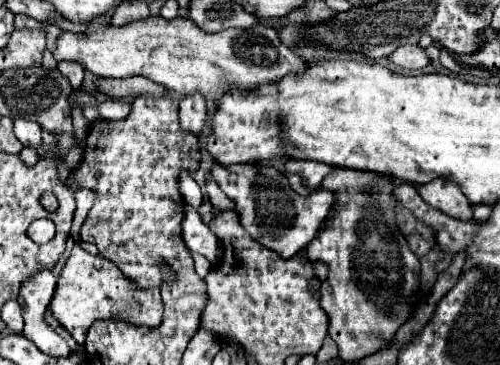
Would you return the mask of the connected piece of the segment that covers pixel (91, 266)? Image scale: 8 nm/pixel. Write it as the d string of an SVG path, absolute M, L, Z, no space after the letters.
M75 245L57 279L57 291L51 299L49 311L67 329L67 333L79 345L83 345L85 333L95 319L121 317L129 319L135 325L159 325L163 315L163 301L157 287L137 289L131 281L123 277L123 273L115 265L111 267L111 261L99 255L91 255Z

